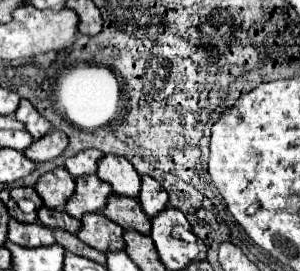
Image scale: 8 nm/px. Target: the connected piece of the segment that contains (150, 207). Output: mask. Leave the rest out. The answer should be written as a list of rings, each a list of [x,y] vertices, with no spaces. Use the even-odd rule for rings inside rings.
[[[143,176],[141,182],[143,182],[143,186],[141,186],[139,202],[141,202],[145,214],[151,216],[151,218],[155,218],[155,216],[159,216],[167,208],[169,196],[163,190],[163,186],[157,180],[153,180],[151,176]]]

